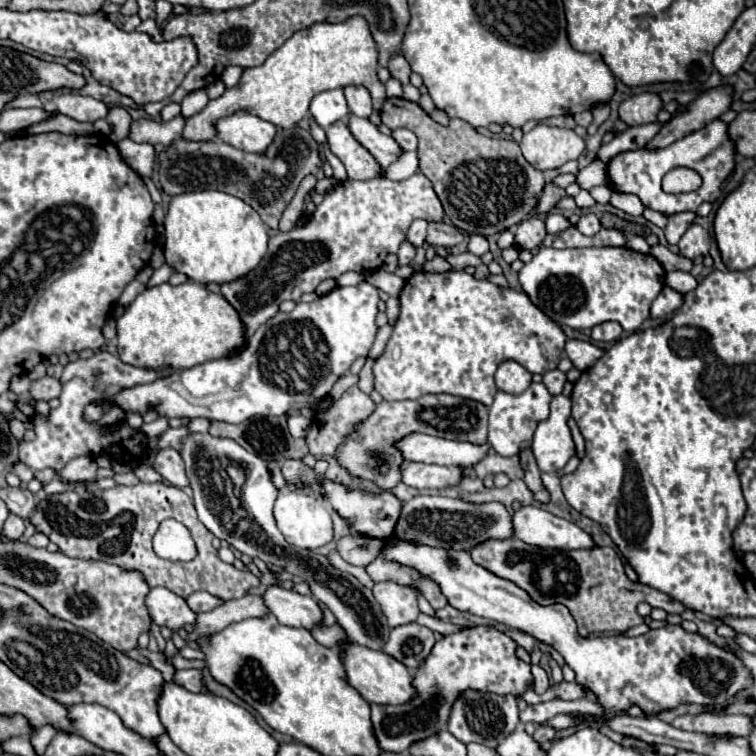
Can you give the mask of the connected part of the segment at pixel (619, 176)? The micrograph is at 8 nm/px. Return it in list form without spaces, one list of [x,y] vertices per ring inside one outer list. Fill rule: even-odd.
[[[713,120],[709,122],[705,128],[673,142],[671,146],[663,148],[663,150],[655,150],[649,152],[645,148],[639,150],[631,150],[631,152],[621,152],[615,158],[609,160],[607,164],[607,174],[609,174],[609,182],[607,186],[613,192],[623,192],[623,194],[635,194],[641,198],[641,202],[651,208],[651,210],[659,210],[665,216],[671,214],[679,214],[679,212],[697,212],[697,208],[703,202],[715,202],[721,196],[721,184],[723,180],[731,174],[731,170],[735,168],[735,150],[733,150],[733,142],[727,138],[727,124],[723,124],[721,120]],[[677,166],[687,166],[695,172],[701,174],[703,178],[703,186],[691,194],[667,194],[661,190],[661,180],[663,176],[677,168]]]

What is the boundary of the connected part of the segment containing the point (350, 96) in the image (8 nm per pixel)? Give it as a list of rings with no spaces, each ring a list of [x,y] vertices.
[[[347,86],[343,88],[349,110],[359,116],[359,118],[369,118],[373,108],[371,108],[371,94],[365,86]]]

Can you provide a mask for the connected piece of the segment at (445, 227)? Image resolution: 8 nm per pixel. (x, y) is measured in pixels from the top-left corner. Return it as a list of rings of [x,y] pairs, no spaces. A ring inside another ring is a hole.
[[[431,222],[429,224],[429,232],[427,232],[427,242],[433,244],[433,246],[453,248],[453,246],[463,242],[463,234],[455,226],[451,226],[451,224]]]

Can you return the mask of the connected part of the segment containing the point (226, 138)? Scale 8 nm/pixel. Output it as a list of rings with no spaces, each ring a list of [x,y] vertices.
[[[237,112],[233,116],[221,118],[217,122],[219,140],[243,150],[243,152],[263,152],[271,146],[277,130],[271,122],[265,122],[249,112]]]

